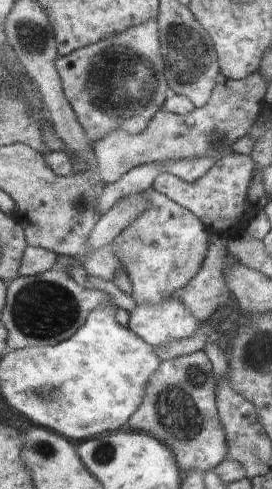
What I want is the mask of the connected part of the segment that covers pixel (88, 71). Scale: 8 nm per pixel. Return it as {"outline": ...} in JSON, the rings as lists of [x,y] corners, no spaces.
{"outline":[[[152,18],[146,24],[79,48],[68,56],[58,56],[56,65],[64,94],[91,142],[112,130],[140,134],[164,104],[168,84],[160,41],[157,18]]]}

